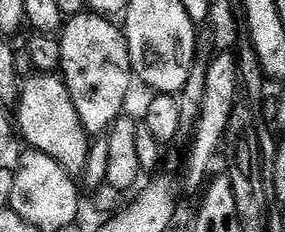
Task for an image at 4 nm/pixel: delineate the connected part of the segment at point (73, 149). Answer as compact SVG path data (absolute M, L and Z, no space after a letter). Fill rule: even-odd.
M34 74L22 81L22 92L19 95L17 109L17 132L32 149L41 154L49 154L73 177L82 177L87 168L87 159L93 156L93 140L83 128L81 118L73 106L73 98L67 85L55 74Z

